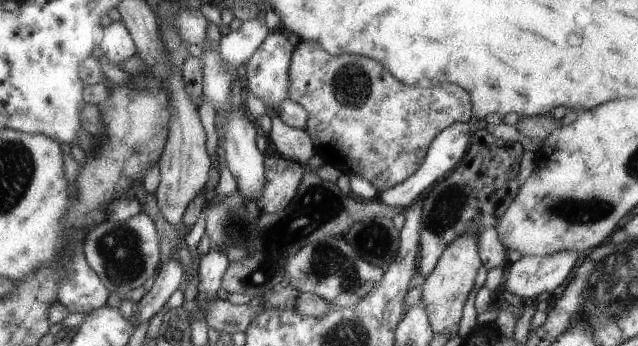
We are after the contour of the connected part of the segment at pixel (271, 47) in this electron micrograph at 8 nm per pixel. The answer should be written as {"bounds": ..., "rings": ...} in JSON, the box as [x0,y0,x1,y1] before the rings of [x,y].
{"bounds":[244,32,294,107],"rings":[[[279,32],[268,34],[244,64],[248,80],[244,92],[251,92],[272,107],[287,99],[288,68],[294,47]]]}

